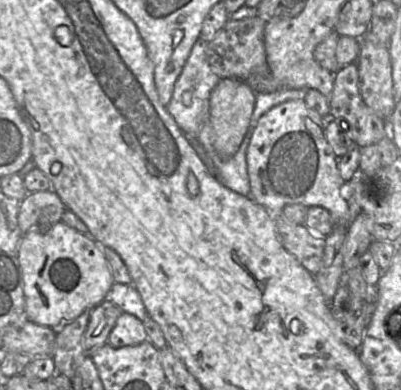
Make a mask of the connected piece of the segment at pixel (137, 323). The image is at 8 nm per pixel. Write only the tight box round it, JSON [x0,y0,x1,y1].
[107,312,148,347]

